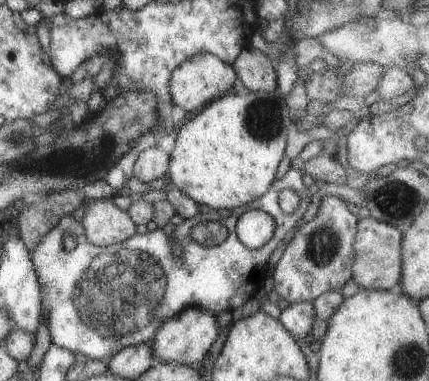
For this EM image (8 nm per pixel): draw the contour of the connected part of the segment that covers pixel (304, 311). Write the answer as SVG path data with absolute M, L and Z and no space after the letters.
M309 301L298 303L289 303L289 305L280 310L277 320L279 324L292 334L294 339L309 338L314 321L314 310Z

